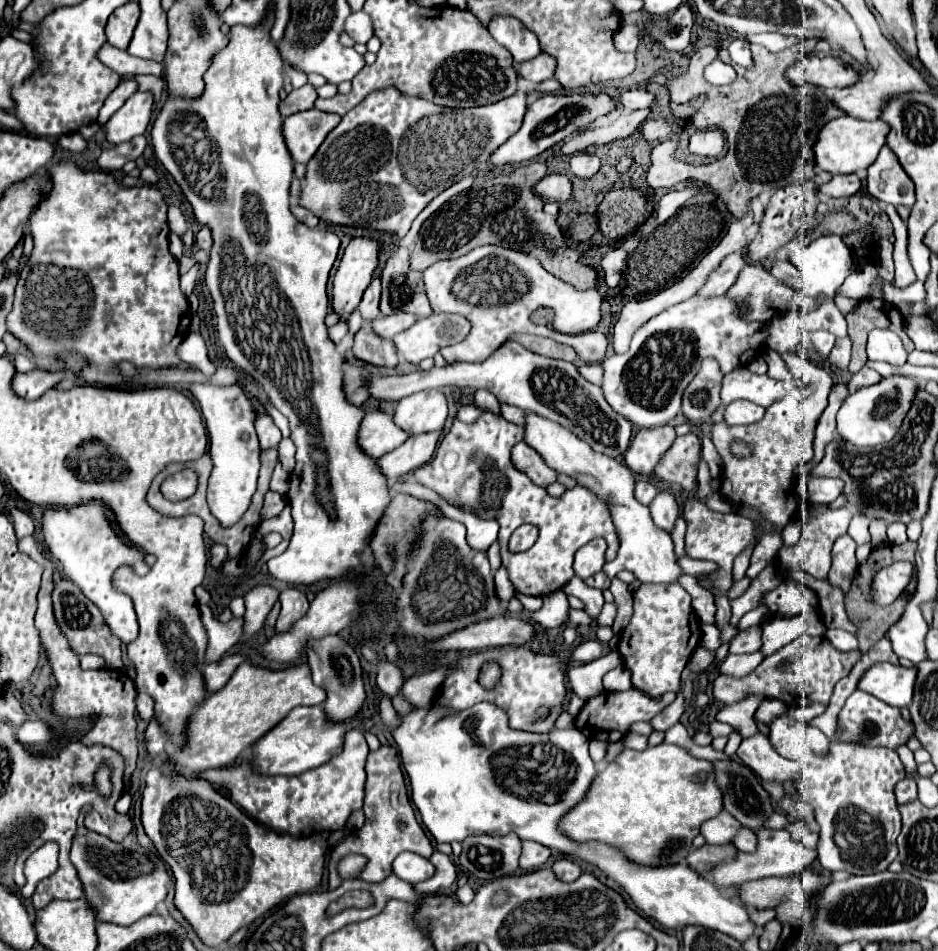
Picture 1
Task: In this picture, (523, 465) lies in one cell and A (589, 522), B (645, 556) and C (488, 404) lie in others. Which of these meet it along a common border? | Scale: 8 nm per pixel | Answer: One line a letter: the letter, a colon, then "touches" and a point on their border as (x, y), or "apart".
A: touches (519, 470)
B: touches (540, 456)
C: apart

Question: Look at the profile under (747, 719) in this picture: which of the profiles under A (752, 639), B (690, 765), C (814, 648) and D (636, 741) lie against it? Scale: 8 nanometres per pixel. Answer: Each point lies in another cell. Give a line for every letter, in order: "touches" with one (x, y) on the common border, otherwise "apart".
A: apart
B: apart
C: touches (743, 699)
D: apart

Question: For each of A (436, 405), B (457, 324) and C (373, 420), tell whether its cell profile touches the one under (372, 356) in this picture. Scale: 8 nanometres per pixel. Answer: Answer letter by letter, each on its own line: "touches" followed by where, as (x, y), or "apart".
A: apart
B: touches (395, 350)
C: apart

